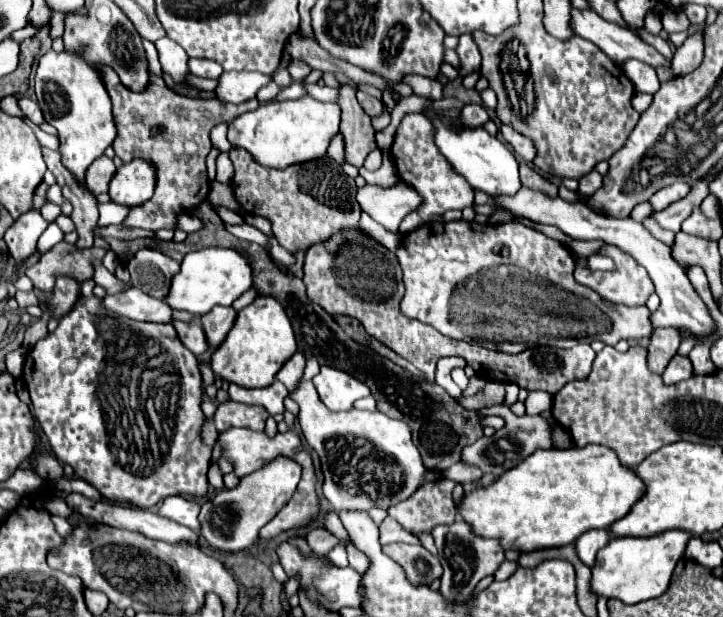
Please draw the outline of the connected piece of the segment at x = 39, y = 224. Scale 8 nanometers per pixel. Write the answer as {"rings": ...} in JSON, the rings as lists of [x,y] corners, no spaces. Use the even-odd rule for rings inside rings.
{"rings":[[[26,212],[20,216],[4,234],[4,242],[8,244],[10,256],[14,260],[28,258],[36,250],[36,242],[40,234],[46,230],[46,222],[40,216],[40,212]]]}

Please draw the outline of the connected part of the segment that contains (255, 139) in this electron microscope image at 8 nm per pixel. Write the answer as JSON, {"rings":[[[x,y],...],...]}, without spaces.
{"rings":[[[310,96],[298,100],[282,100],[262,104],[254,112],[246,112],[228,124],[228,142],[236,148],[244,148],[260,166],[288,168],[292,164],[304,164],[308,160],[322,158],[330,144],[330,138],[338,134],[340,108],[338,104],[324,104]]]}

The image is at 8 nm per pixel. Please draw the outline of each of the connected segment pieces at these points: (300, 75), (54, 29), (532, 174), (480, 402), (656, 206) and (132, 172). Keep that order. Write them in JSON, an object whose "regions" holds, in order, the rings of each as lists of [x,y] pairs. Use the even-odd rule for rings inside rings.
{"regions":[[[[292,60],[288,70],[290,70],[292,80],[304,80],[304,76],[308,76],[312,72],[312,68],[306,62],[302,62],[302,60]]],[[[58,12],[58,14],[52,16],[50,26],[48,26],[48,30],[50,30],[50,38],[52,38],[52,40],[62,38],[62,32],[64,32],[64,16],[66,16],[64,12]]],[[[524,162],[520,164],[520,182],[526,188],[540,188],[540,192],[548,192],[548,196],[558,196],[558,186],[544,180],[544,176],[536,168],[532,168]]],[[[488,380],[482,392],[478,392],[476,396],[470,396],[470,398],[462,398],[460,404],[464,404],[464,408],[486,408],[486,406],[502,404],[504,396],[506,396],[504,384],[496,382],[496,380]]],[[[676,182],[676,184],[668,186],[668,188],[662,188],[660,192],[656,192],[656,194],[650,198],[652,210],[654,210],[654,212],[660,212],[660,210],[664,210],[666,206],[670,206],[672,202],[684,198],[688,192],[690,192],[690,184],[686,184],[686,182]]],[[[136,158],[116,170],[114,178],[110,180],[108,194],[112,202],[134,208],[144,204],[154,194],[154,184],[156,174],[152,164],[148,164],[148,160]]]]}

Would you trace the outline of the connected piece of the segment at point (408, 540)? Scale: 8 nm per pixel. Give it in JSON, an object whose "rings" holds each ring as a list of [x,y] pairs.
{"rings":[[[384,518],[382,524],[378,526],[380,530],[380,544],[392,544],[392,542],[404,542],[404,544],[420,544],[420,540],[416,536],[412,536],[412,532],[404,532],[392,518]]]}

